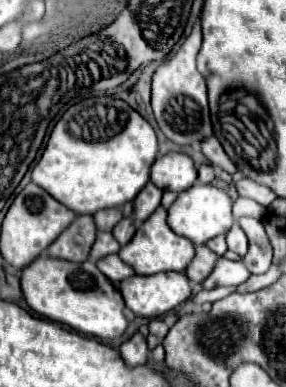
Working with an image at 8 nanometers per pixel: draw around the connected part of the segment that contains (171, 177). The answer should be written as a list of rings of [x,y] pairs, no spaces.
[[[168,152],[152,164],[150,180],[162,190],[184,192],[196,182],[196,176],[196,166],[190,156],[182,152]]]

